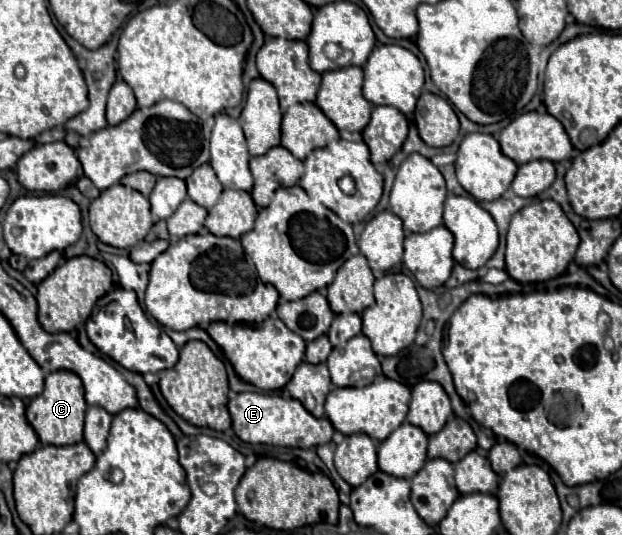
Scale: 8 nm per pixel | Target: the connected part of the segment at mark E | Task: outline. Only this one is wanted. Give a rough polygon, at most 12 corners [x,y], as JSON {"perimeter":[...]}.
{"perimeter":[[238,393],[228,401],[246,443],[318,447],[328,417],[292,397]]}

